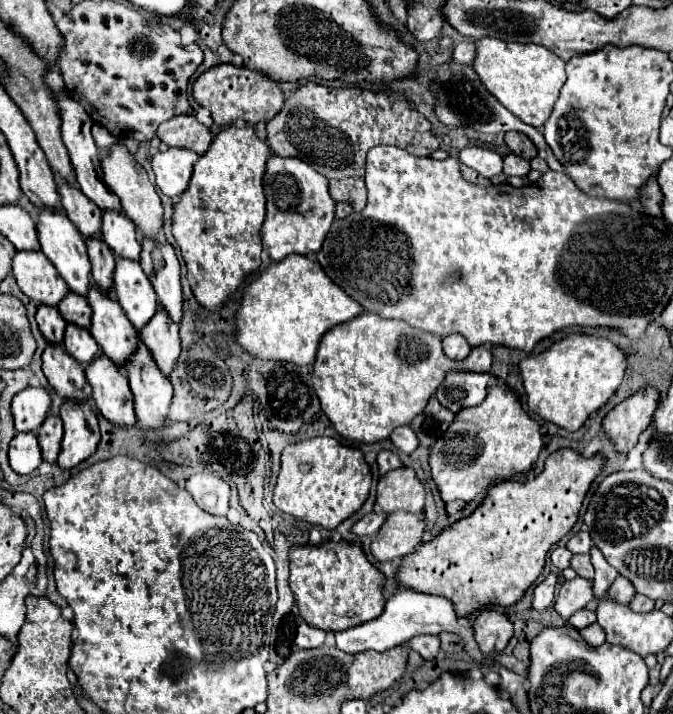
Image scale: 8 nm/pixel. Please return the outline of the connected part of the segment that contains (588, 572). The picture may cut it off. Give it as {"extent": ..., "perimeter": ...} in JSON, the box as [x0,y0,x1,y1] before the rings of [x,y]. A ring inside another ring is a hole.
{"extent":[570,554,594,578],"perimeter":[[[576,554],[576,556],[572,556],[570,568],[576,570],[576,574],[582,576],[582,578],[592,578],[594,576],[594,568],[592,568],[592,562],[590,562],[588,554]]]}

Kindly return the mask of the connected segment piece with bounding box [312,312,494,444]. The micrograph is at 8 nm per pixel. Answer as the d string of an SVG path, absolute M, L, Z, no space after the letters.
M362 312L360 316L330 328L318 346L316 362L314 362L314 390L320 398L322 410L328 416L328 420L334 424L334 428L350 440L358 442L378 442L390 436L390 432L402 424L410 424L416 414L420 414L430 396L436 392L440 382L444 380L448 370L468 370L468 372L490 372L492 368L492 352L486 346L472 348L470 356L462 362L454 362L444 356L440 338L416 330L408 324L402 324L400 320L382 320L376 314Z

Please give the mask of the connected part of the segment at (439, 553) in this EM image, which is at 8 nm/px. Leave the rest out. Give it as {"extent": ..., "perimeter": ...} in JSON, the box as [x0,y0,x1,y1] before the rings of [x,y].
{"extent":[398,448,606,616],"perimeter":[[[562,448],[546,460],[546,466],[542,474],[536,476],[536,480],[524,482],[524,484],[508,480],[508,482],[500,482],[492,486],[486,498],[482,500],[482,504],[472,512],[472,516],[462,518],[454,526],[448,526],[434,540],[424,542],[418,548],[418,552],[412,552],[410,556],[404,558],[398,570],[400,586],[414,588],[424,594],[436,594],[436,596],[448,598],[454,604],[458,616],[472,614],[480,610],[482,606],[516,604],[524,596],[528,586],[534,584],[534,580],[540,576],[548,550],[560,538],[564,538],[576,524],[580,506],[592,482],[604,470],[604,466],[606,466],[604,454],[594,454],[588,458],[576,450]]]}

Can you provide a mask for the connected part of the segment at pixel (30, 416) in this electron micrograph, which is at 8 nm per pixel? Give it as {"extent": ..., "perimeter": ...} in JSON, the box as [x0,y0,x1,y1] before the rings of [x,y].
{"extent":[12,388,50,432],"perimeter":[[[26,388],[12,400],[12,418],[18,432],[36,432],[50,410],[50,396],[44,388]]]}

